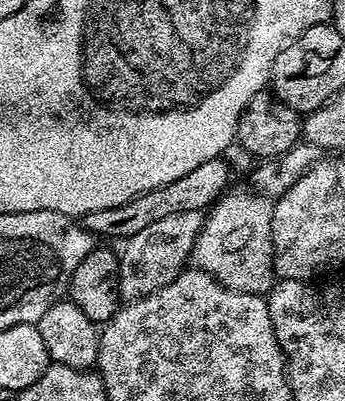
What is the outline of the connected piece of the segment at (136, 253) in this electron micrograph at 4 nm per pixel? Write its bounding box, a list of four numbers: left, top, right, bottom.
[118,210,204,300]

